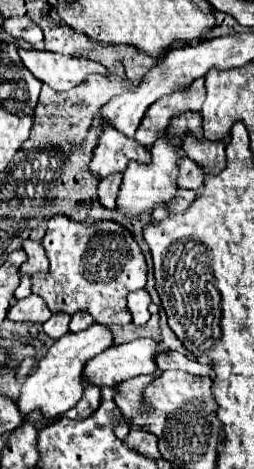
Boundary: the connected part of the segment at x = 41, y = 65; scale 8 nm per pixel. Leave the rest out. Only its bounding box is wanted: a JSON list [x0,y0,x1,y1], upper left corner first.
[19,50,107,90]

